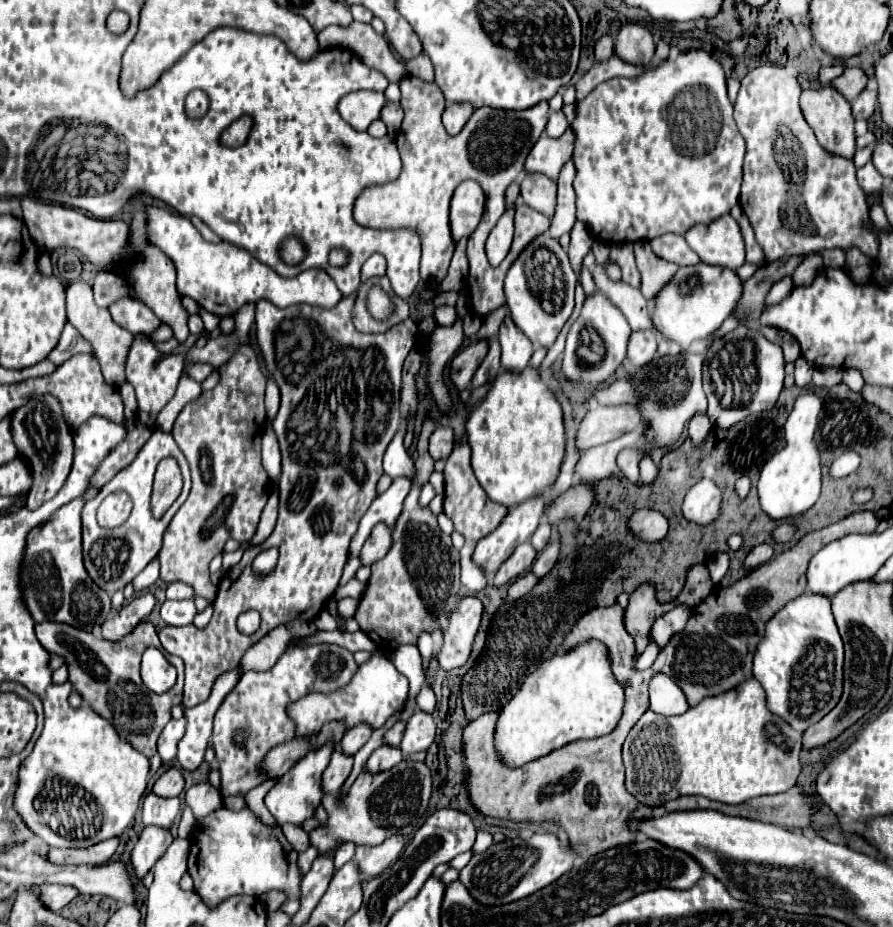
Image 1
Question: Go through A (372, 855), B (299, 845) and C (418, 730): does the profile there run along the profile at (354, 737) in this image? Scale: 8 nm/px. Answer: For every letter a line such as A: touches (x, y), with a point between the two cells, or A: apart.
A: apart
B: apart
C: apart

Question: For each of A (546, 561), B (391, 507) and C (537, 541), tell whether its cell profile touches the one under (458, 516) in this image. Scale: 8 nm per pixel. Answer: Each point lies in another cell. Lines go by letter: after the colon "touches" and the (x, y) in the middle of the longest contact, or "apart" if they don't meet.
A: apart
B: apart
C: apart

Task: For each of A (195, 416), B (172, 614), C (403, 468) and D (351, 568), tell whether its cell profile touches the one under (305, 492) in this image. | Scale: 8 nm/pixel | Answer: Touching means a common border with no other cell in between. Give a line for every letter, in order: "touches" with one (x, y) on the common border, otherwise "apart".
A: touches (215, 594)
B: touches (179, 626)
C: touches (389, 443)
D: touches (342, 571)

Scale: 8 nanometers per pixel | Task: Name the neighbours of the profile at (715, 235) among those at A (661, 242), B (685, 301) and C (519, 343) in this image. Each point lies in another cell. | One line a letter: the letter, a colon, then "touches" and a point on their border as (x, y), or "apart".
A: touches (691, 248)
B: touches (718, 265)
C: apart

